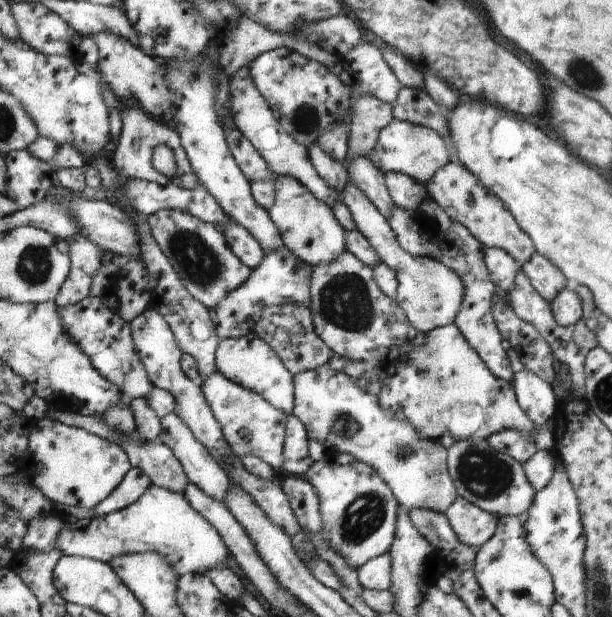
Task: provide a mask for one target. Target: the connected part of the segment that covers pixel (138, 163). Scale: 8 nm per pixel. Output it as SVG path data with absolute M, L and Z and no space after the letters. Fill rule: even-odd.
M102 77L101 87L103 90L101 93L106 100L106 104L111 109L119 108L122 116L122 129L116 144L116 150L114 156L111 159L111 164L119 172L119 177L122 181L127 179L140 179L148 182L159 184L160 186L166 186L172 182L179 187L185 189L194 189L196 185L199 185L199 179L192 170L191 163L188 160L187 152L182 148L179 140L179 134L175 131L174 125L159 121L147 115L138 105L120 103L119 100L113 95L113 92L103 82ZM165 144L173 150L174 160L177 166L177 171L172 178L168 178L165 174L158 172L152 164L153 150L156 145Z

